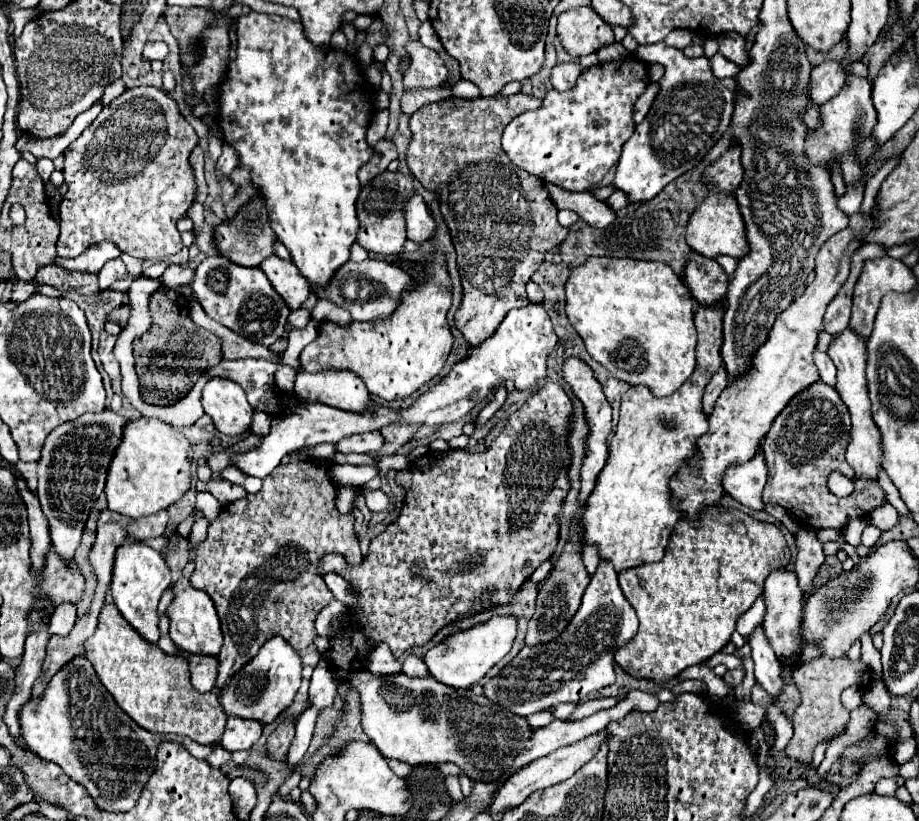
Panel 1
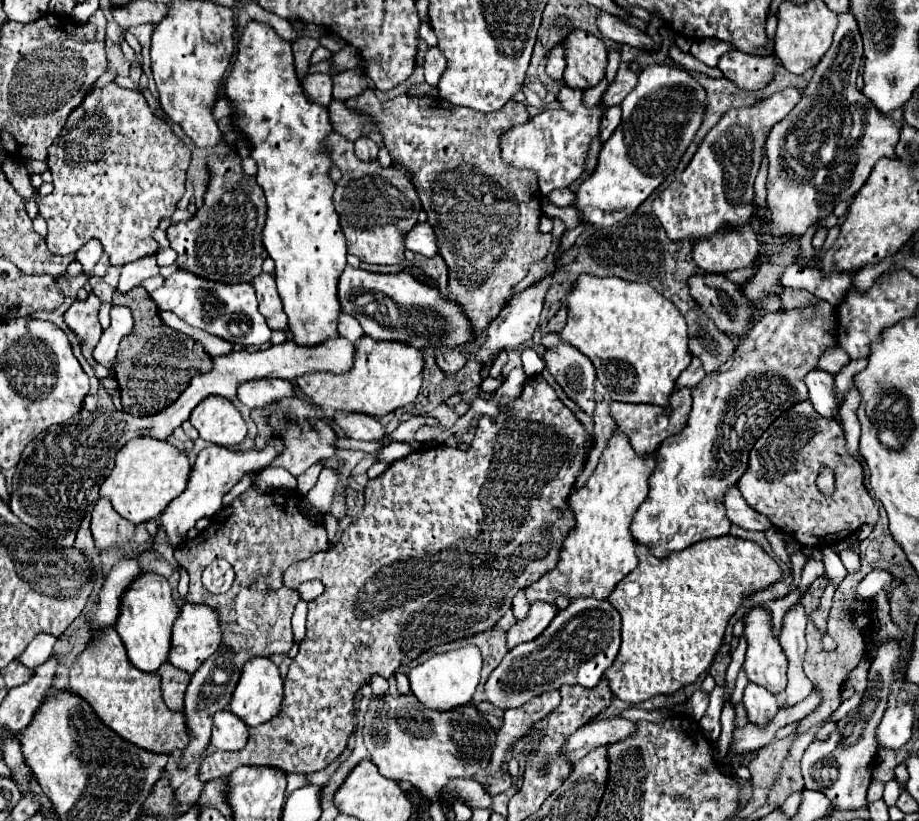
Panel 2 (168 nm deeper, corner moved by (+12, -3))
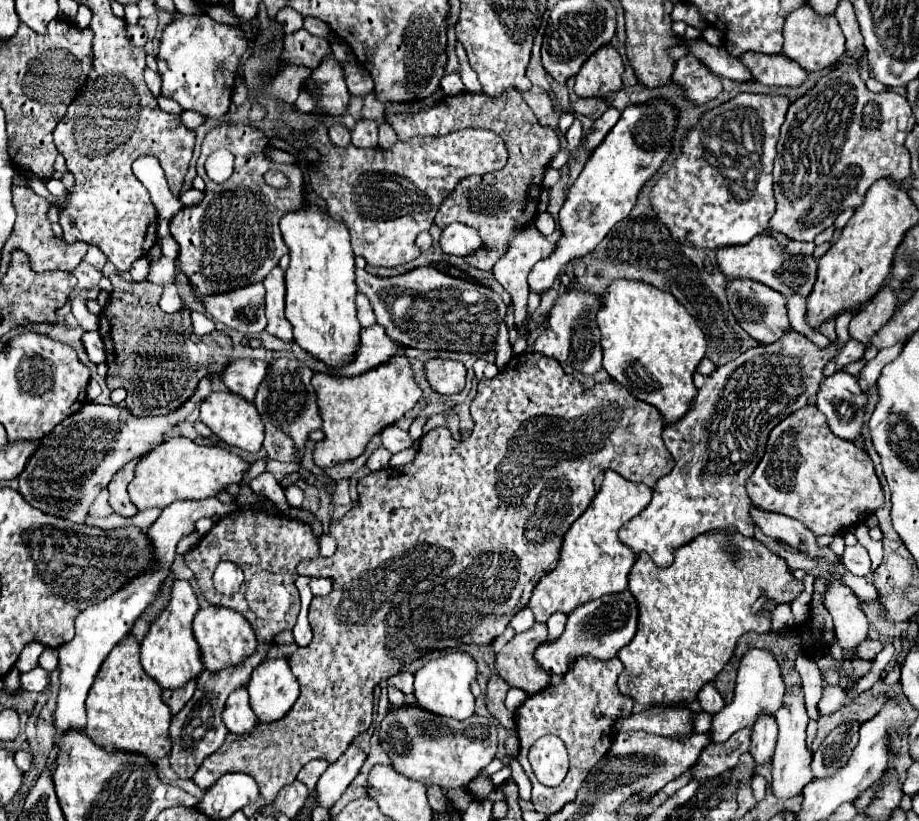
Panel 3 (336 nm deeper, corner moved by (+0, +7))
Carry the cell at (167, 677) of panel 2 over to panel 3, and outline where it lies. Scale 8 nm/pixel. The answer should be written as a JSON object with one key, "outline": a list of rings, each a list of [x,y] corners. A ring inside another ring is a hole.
{"outline":[[[189,681],[189,685],[185,685],[185,687],[177,689],[177,691],[163,691],[163,697],[161,697],[161,699],[165,699],[165,703],[169,705],[171,713],[175,715],[175,713],[179,713],[179,711],[185,707],[185,703],[193,697],[195,687],[197,687],[195,681]]]}

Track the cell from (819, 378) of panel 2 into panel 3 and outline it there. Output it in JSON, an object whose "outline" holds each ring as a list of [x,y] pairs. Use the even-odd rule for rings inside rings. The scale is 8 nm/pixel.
{"outline":[[[837,371],[821,383],[815,405],[827,417],[827,425],[837,437],[861,441],[867,393],[857,385],[857,377]]]}

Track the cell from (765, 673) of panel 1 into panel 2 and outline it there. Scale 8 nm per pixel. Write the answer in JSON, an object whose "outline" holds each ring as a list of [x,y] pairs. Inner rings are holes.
{"outline":[[[749,683],[743,693],[743,703],[749,713],[749,721],[757,725],[769,723],[775,713],[779,711],[779,699],[771,691],[765,691],[765,687],[757,687],[757,683]]]}

